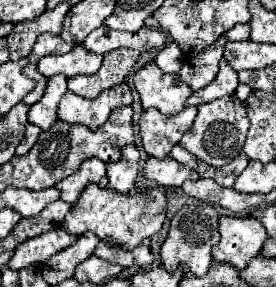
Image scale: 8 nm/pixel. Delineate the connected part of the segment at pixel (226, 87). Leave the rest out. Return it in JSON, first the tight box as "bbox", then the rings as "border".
{"bbox":[187,58,239,106],"border":[[[223,58],[223,60],[221,60],[221,70],[219,70],[219,74],[215,76],[215,80],[213,80],[211,84],[207,84],[203,90],[193,92],[193,94],[187,98],[187,106],[199,106],[199,104],[211,102],[211,100],[215,100],[215,98],[233,94],[235,88],[237,88],[237,84],[239,84],[237,72],[235,72],[235,70],[227,64],[227,60]]]}

